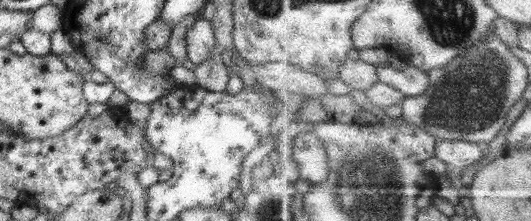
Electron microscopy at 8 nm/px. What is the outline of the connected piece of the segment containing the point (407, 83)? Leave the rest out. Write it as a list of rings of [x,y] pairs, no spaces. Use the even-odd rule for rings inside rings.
[[[391,64],[379,66],[381,81],[402,90],[407,96],[420,96],[430,89],[431,75],[417,67],[408,65],[404,70],[398,70]]]

